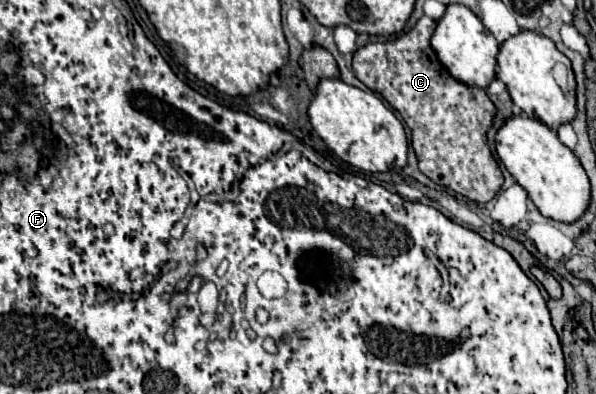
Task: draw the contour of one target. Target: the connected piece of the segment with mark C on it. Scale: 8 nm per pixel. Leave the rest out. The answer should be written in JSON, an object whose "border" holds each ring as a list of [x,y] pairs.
{"border":[[[422,16],[412,30],[404,32],[402,36],[398,36],[394,40],[360,46],[354,52],[352,70],[362,84],[366,84],[370,90],[378,92],[394,110],[400,112],[402,120],[406,122],[406,126],[412,132],[412,148],[416,152],[422,174],[426,174],[438,186],[444,186],[446,190],[462,194],[470,200],[490,202],[504,182],[500,166],[494,160],[494,156],[486,144],[486,130],[492,126],[496,108],[482,88],[462,84],[462,82],[454,80],[454,76],[450,76],[450,72],[446,72],[446,66],[438,60],[436,52],[430,46],[430,36],[434,32],[434,26],[436,26],[436,22],[432,18]]]}

